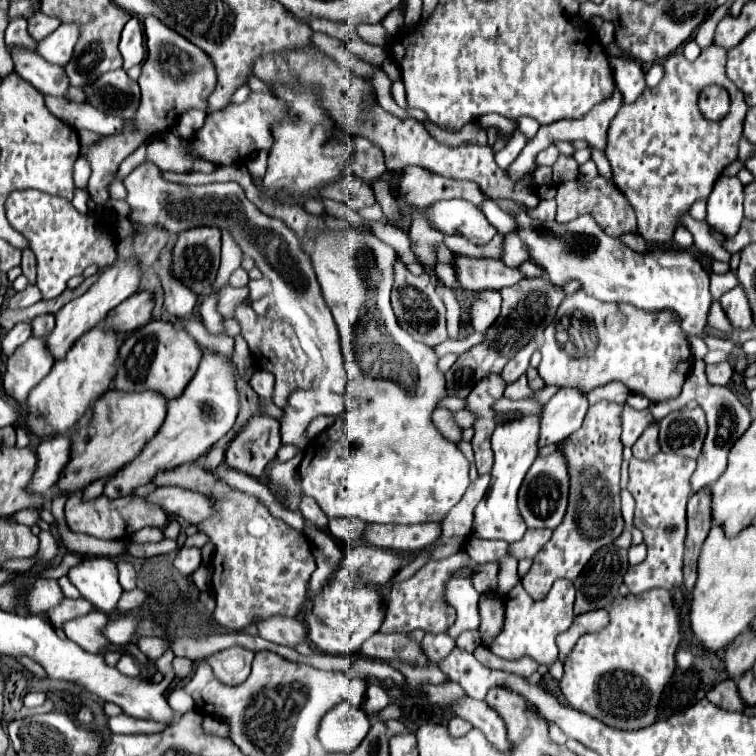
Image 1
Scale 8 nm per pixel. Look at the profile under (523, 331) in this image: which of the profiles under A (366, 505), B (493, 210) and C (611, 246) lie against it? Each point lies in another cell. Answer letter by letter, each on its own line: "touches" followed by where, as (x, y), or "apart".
A: touches (445, 385)
B: apart
C: touches (552, 283)

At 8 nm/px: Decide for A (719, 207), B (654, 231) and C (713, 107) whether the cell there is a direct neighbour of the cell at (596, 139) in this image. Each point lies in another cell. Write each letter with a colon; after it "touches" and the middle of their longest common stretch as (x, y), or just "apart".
A: apart
B: touches (608, 127)
C: apart

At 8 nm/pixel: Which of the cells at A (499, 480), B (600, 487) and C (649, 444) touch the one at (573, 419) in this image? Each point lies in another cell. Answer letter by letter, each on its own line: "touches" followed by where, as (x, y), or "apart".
A: touches (539, 428)
B: touches (576, 429)
C: apart

